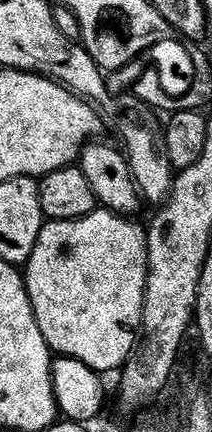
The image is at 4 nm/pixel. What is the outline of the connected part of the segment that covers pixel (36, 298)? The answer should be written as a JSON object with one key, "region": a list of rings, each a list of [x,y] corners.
{"region":[[[97,207],[84,217],[65,221],[45,220],[38,231],[34,251],[23,266],[24,286],[34,319],[53,354],[73,357],[97,371],[119,370],[138,341],[144,280],[148,274],[148,238],[131,216]]]}

